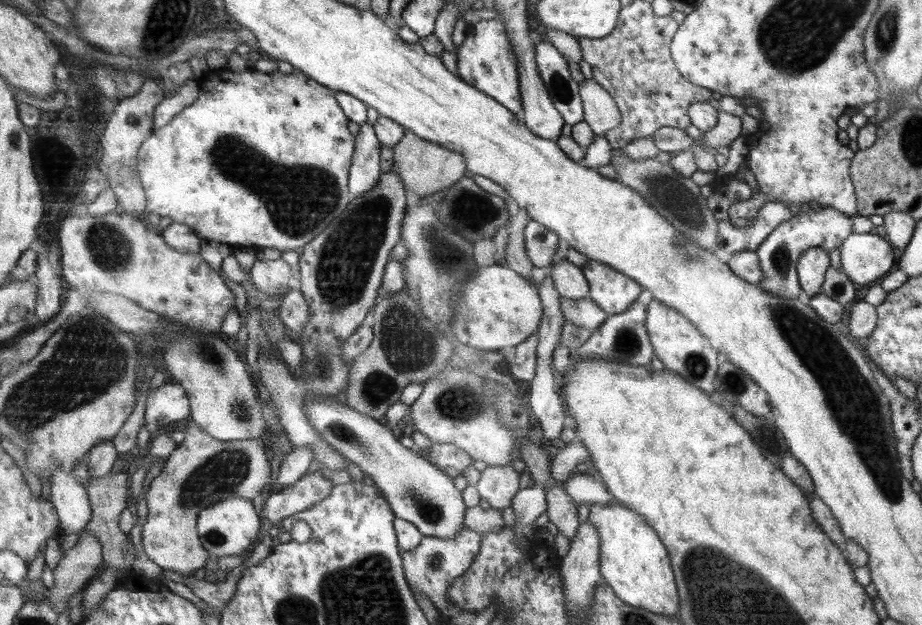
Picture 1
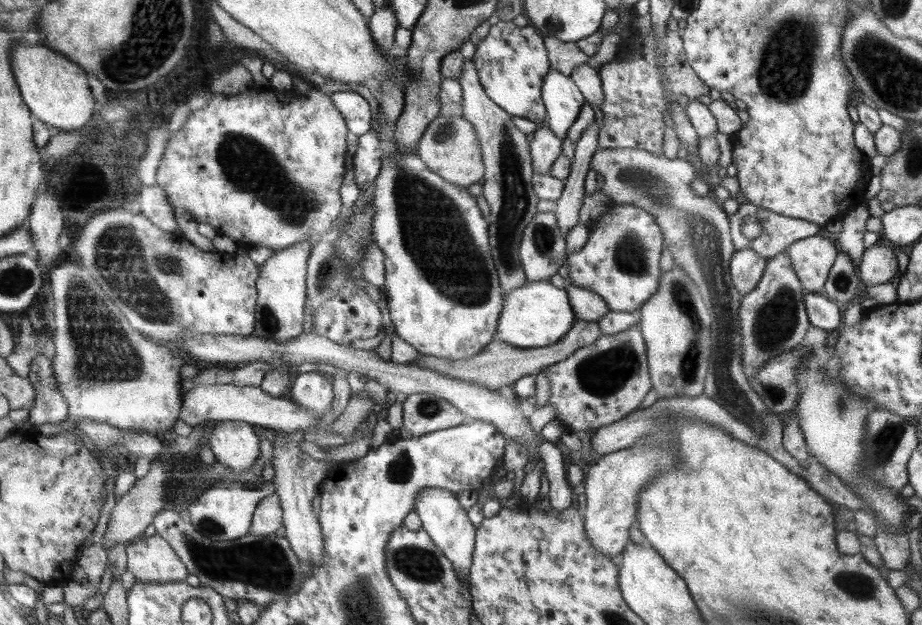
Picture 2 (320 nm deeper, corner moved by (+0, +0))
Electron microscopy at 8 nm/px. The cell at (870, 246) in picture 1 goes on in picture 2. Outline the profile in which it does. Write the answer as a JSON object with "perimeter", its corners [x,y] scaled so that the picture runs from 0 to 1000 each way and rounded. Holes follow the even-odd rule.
{"perimeter":[[[946,392],[937,398],[933,424],[928,432],[934,451],[939,458],[965,453],[974,438],[975,426],[969,397]]]}

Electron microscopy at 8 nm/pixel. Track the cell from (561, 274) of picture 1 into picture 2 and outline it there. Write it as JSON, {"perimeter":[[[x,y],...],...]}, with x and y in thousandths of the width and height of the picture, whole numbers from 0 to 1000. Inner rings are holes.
{"perimeter":[[[625,456],[614,458],[613,466],[617,474],[620,499],[626,512],[649,515],[659,502],[659,490],[650,470]]]}

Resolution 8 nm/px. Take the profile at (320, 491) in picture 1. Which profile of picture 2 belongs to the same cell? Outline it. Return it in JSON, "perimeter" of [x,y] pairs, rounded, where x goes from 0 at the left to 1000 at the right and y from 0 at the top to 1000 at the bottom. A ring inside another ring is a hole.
{"perimeter":[[[292,790],[282,800],[274,819],[271,853],[292,856],[306,845],[307,816],[302,794]]]}

